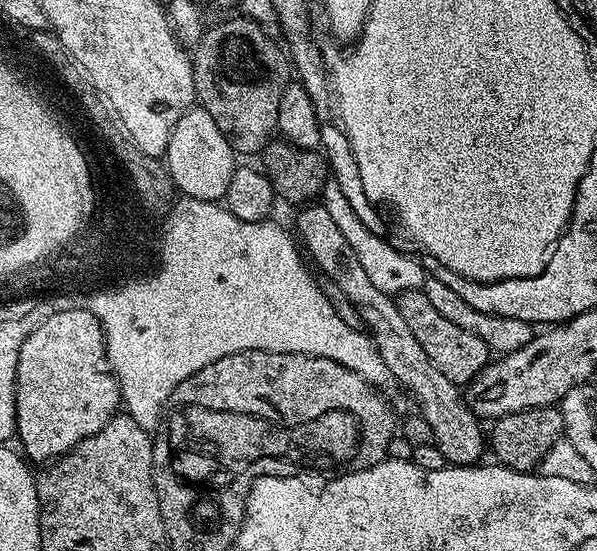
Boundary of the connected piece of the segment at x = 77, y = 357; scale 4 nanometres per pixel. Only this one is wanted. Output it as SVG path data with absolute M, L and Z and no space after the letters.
M70 305L66 311L55 313L23 341L19 349L17 366L17 430L16 438L21 438L25 446L23 455L26 460L34 459L37 465L45 465L68 453L79 441L99 433L111 417L118 414L121 402L121 387L109 368L105 358L105 334L101 322L92 311L84 306Z

